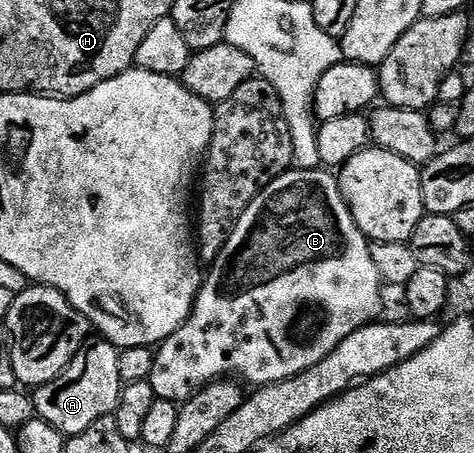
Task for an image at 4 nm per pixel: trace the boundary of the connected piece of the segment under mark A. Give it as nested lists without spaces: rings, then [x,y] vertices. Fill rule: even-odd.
[[[102,337],[84,343],[73,361],[69,361],[67,368],[56,379],[46,383],[44,387],[34,388],[35,415],[53,425],[53,429],[57,429],[65,437],[70,437],[89,429],[93,421],[112,414],[119,405],[119,395],[125,386],[117,369],[119,353],[120,348],[114,347]]]

